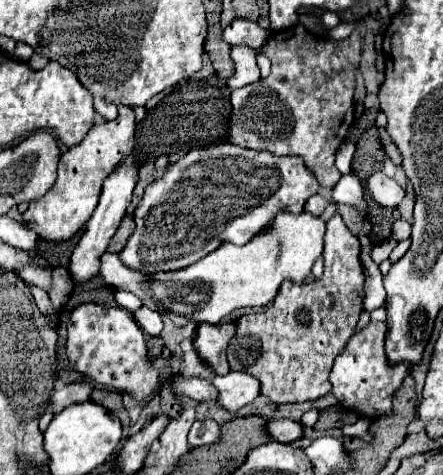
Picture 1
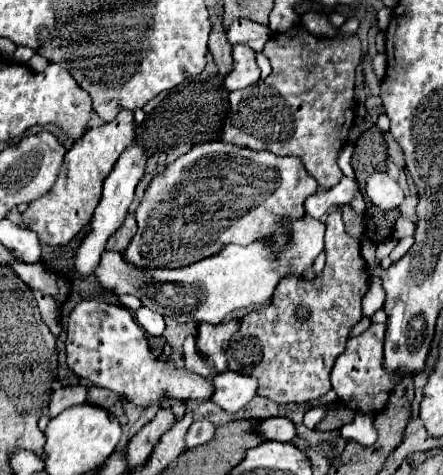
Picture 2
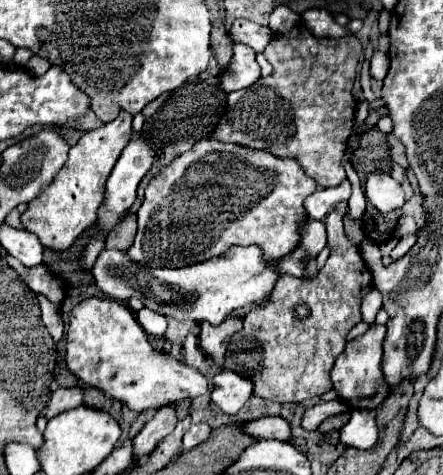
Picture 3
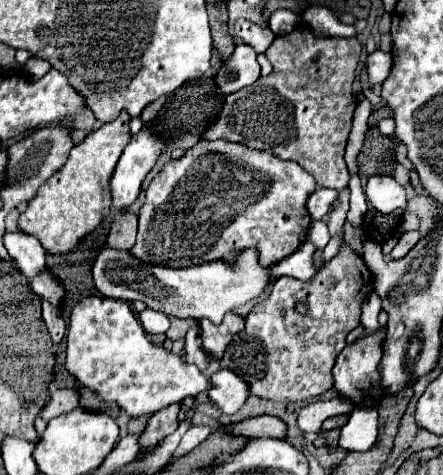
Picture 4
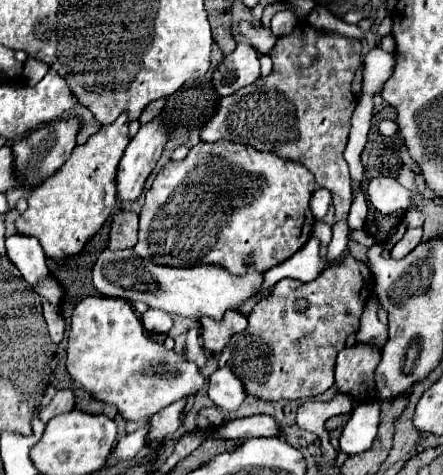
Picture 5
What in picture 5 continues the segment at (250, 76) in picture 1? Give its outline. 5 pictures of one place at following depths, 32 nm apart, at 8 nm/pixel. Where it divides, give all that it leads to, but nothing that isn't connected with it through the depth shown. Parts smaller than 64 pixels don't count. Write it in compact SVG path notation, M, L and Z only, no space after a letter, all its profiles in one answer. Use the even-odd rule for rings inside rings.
M238 44L236 50L224 56L224 60L216 66L212 74L212 84L218 96L230 96L258 78L260 78L258 52L250 44Z

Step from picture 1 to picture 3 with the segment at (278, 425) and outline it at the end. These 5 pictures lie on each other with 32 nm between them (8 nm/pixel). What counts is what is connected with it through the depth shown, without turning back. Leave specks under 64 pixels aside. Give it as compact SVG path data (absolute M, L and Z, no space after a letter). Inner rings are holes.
M262 416L256 420L244 422L242 428L248 436L256 438L274 438L274 440L288 440L290 438L290 424L278 416Z

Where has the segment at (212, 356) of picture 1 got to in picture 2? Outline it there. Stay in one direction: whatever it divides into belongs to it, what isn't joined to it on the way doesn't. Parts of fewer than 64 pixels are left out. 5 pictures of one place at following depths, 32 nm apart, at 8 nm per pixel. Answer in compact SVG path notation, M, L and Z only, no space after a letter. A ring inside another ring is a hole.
M240 320L222 322L218 326L212 326L208 322L200 324L198 328L198 350L214 364L218 372L226 370L226 348L234 332L240 330Z

